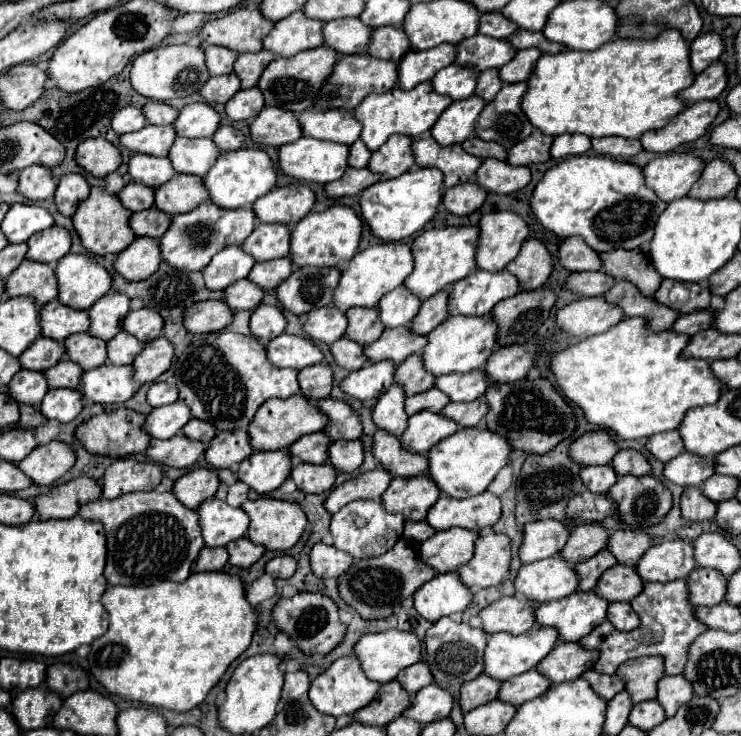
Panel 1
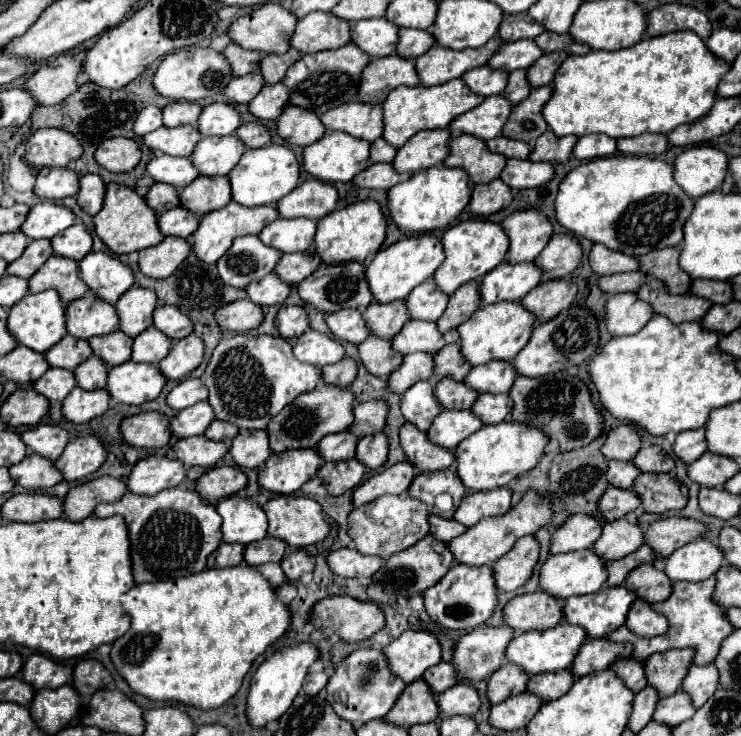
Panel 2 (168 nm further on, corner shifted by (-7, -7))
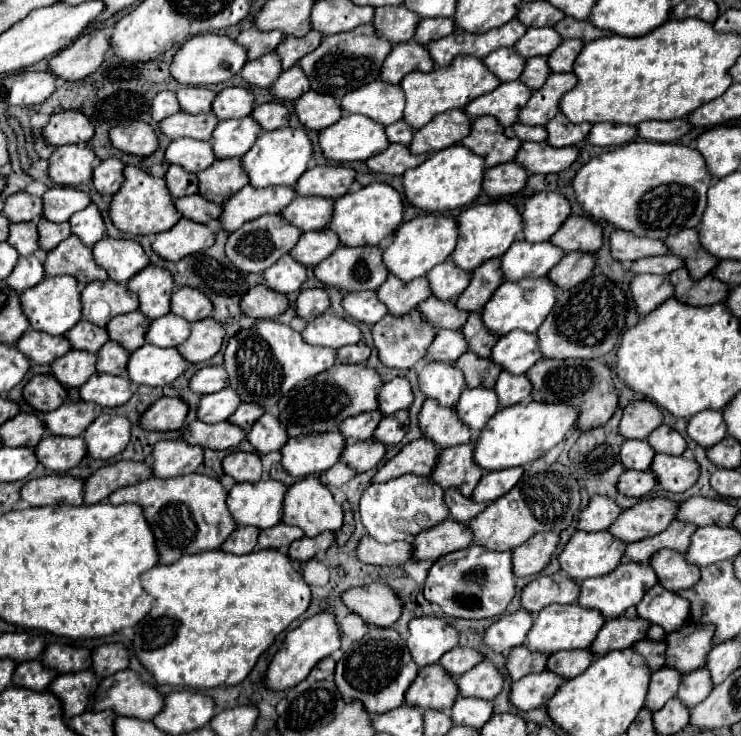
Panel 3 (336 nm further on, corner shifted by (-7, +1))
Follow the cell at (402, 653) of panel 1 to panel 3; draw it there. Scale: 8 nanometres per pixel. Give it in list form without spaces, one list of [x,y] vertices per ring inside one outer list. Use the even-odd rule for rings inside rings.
[[[437,616],[413,618],[409,622],[407,648],[413,660],[423,668],[437,664],[439,658],[459,644],[459,632],[445,620]]]

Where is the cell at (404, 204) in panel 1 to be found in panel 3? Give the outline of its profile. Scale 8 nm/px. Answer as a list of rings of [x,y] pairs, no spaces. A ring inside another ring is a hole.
[[[463,144],[449,146],[435,152],[423,164],[403,174],[403,186],[407,200],[425,212],[447,212],[471,204],[481,194],[485,174],[485,158],[475,154]]]

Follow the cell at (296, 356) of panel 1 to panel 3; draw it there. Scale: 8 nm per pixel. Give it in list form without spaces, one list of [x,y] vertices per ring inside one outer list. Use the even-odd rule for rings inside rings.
[[[325,312],[311,320],[303,330],[303,338],[311,344],[341,348],[345,344],[355,344],[361,340],[361,330],[355,322],[335,316],[333,312]]]

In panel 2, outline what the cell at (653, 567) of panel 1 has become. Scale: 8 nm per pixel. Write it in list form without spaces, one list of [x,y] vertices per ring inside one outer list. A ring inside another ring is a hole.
[[[693,540],[677,548],[667,560],[663,572],[671,582],[699,582],[713,576],[723,564],[723,554],[709,540]]]

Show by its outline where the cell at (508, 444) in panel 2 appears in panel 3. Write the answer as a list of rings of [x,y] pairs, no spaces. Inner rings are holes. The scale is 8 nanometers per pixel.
[[[533,400],[529,404],[513,404],[511,408],[507,406],[489,420],[487,428],[483,428],[475,446],[475,462],[483,470],[503,470],[533,462],[547,450],[563,442],[575,428],[577,418],[579,408],[573,408],[569,404],[547,404]]]

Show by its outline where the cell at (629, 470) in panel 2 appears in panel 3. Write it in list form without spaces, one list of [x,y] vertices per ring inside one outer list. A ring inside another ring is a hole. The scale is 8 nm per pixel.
[[[627,440],[621,448],[621,460],[625,468],[631,470],[649,470],[655,450],[649,446],[647,440]]]

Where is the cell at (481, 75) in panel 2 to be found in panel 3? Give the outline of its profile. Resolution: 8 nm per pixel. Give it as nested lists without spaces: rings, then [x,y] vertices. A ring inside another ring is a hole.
[[[499,48],[491,52],[487,58],[483,58],[483,62],[501,82],[517,80],[525,68],[525,58],[517,54],[513,48]]]

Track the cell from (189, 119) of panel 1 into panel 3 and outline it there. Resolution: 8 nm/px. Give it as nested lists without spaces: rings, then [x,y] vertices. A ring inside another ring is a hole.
[[[235,86],[225,88],[223,92],[217,94],[213,102],[213,112],[219,120],[243,118],[253,112],[253,106],[255,106],[255,94],[245,86]]]

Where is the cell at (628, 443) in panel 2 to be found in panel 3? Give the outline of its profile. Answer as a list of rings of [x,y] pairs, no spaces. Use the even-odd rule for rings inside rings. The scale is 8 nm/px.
[[[633,400],[623,410],[619,430],[621,436],[625,436],[627,440],[645,440],[661,424],[663,424],[663,414],[657,404],[649,400]]]

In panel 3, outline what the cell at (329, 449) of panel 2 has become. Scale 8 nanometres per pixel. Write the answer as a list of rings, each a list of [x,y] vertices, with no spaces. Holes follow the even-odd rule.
[[[379,410],[361,412],[359,416],[351,416],[351,418],[343,420],[339,430],[345,434],[347,440],[367,440],[373,436],[381,418],[383,418],[383,414]]]

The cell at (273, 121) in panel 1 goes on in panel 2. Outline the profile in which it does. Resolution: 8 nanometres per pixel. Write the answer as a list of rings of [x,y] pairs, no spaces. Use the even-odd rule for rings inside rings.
[[[287,106],[283,110],[283,116],[279,116],[277,120],[277,134],[283,140],[287,140],[289,144],[305,148],[317,142],[325,134],[325,128],[313,112],[307,112],[295,106]]]

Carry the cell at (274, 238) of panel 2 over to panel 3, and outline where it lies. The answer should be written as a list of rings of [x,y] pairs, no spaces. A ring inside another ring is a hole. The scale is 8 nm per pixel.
[[[297,196],[283,216],[291,220],[291,224],[307,230],[323,230],[329,226],[333,216],[333,200],[321,196]]]

